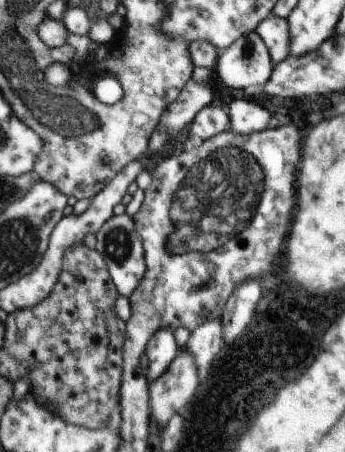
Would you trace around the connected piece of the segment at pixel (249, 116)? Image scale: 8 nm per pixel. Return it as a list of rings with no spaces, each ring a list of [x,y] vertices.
[[[253,98],[236,99],[225,107],[231,130],[241,135],[263,131],[272,117],[272,113]]]

